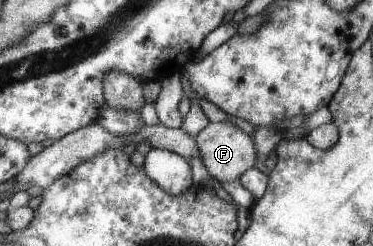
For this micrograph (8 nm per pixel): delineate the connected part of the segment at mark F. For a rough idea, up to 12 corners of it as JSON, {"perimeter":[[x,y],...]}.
{"perimeter":[[207,123],[195,142],[207,173],[233,181],[256,165],[252,139]]}

